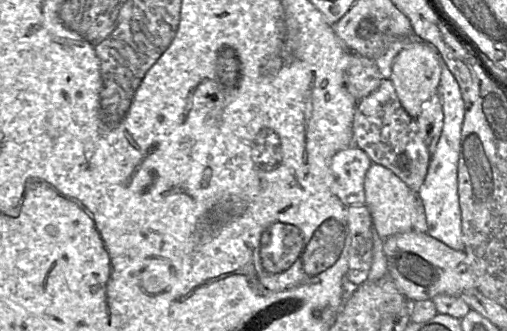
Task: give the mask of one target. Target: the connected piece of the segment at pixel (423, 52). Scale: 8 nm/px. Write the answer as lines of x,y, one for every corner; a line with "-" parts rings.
423,40
411,41
395,57
390,81
394,85
401,105
411,117
416,119
421,113
422,104
437,93
440,75
441,63
439,53
432,45

